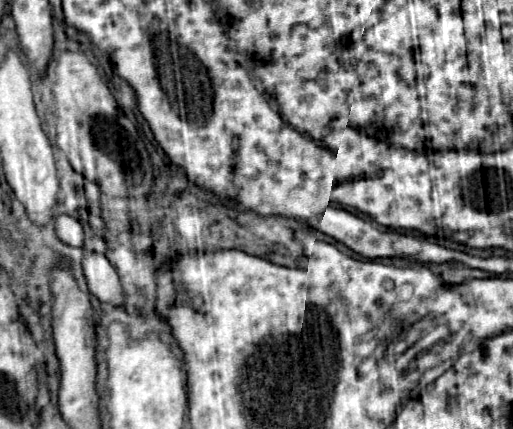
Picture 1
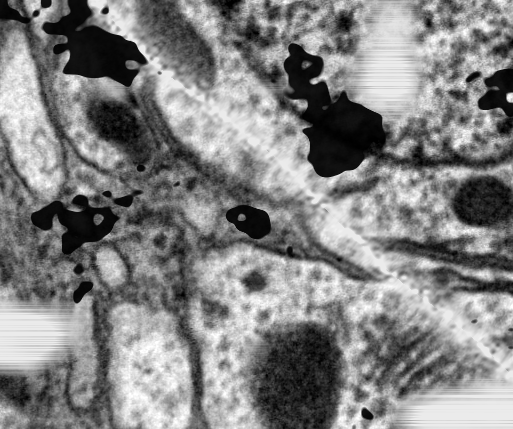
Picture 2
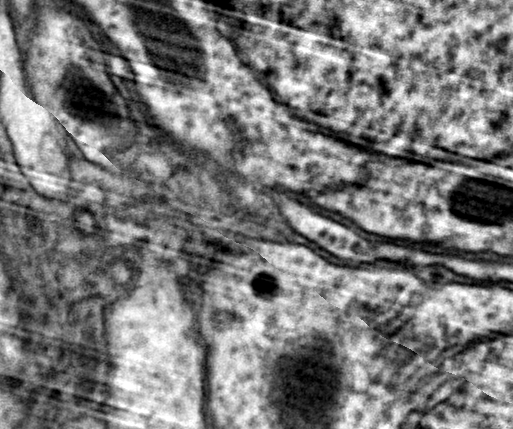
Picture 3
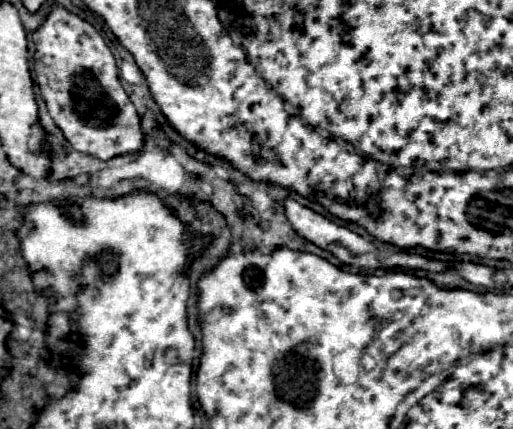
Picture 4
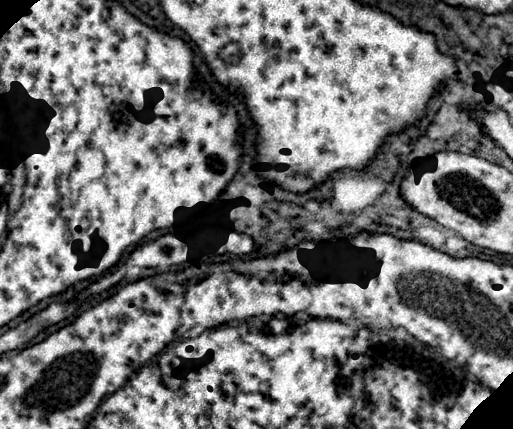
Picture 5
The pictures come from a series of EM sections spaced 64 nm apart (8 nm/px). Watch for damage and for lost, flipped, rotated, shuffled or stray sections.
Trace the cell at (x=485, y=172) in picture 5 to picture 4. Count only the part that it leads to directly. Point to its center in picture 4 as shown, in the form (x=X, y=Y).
(x=77, y=73)

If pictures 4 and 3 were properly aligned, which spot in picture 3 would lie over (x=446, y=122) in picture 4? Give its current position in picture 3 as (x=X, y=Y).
(x=434, y=114)

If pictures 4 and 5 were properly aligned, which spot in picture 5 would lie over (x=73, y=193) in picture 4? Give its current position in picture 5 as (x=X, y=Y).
(x=410, y=111)

